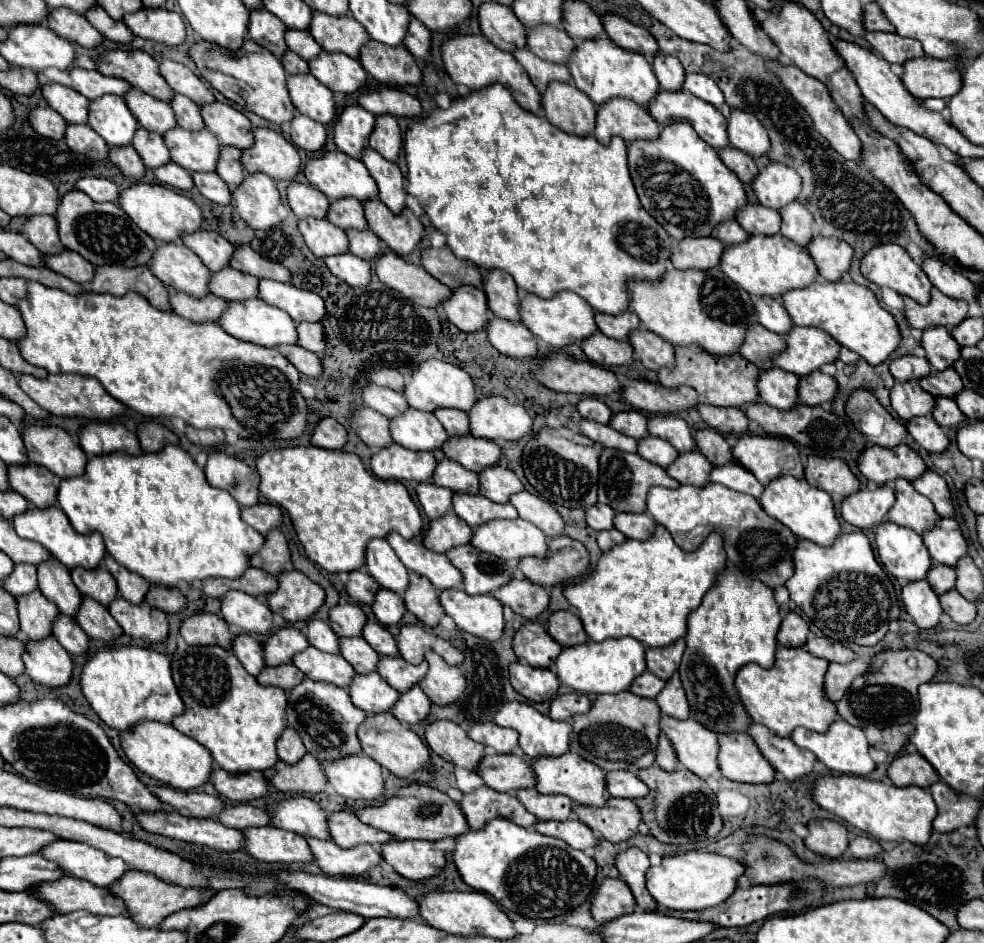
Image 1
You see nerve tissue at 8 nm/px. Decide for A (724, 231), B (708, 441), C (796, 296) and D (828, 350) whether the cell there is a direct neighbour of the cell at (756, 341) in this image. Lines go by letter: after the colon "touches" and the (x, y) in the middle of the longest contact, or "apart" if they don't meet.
A: apart
B: apart
C: apart
D: touches (778, 352)

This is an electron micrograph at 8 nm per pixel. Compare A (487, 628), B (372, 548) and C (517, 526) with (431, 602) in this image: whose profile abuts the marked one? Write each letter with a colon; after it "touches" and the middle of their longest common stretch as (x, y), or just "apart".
A: touches (441, 604)
B: touches (407, 584)
C: apart

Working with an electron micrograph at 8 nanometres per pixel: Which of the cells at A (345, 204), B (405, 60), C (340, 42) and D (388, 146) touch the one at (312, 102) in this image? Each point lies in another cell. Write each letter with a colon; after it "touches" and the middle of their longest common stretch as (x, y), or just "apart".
A: apart
B: apart
C: apart
D: apart

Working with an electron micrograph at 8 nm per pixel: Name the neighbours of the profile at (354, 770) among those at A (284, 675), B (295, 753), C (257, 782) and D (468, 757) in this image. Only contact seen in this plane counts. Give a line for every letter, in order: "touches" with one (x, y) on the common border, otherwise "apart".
A: apart
B: apart
C: apart
D: apart

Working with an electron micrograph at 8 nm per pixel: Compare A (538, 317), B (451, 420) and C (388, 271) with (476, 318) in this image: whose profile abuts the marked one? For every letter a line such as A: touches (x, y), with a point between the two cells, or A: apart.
A: apart
B: apart
C: touches (446, 299)

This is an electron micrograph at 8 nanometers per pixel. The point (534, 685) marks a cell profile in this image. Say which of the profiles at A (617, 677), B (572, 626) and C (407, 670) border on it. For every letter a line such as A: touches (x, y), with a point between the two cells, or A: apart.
A: touches (557, 677)
B: apart
C: apart

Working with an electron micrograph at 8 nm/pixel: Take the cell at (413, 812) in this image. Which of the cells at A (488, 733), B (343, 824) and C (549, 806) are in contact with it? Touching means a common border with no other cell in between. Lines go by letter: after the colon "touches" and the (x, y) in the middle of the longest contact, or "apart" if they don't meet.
A: apart
B: touches (368, 823)
C: apart

